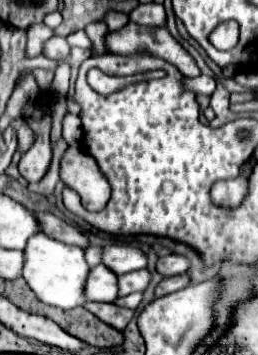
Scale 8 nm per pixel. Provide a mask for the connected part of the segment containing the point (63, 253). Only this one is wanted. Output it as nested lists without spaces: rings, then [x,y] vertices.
[[[43,233],[33,235],[25,247],[25,265],[23,265],[23,279],[39,297],[39,301],[59,307],[59,309],[73,309],[73,305],[83,305],[83,285],[89,273],[89,265],[85,261],[85,253],[81,247],[59,243]]]

